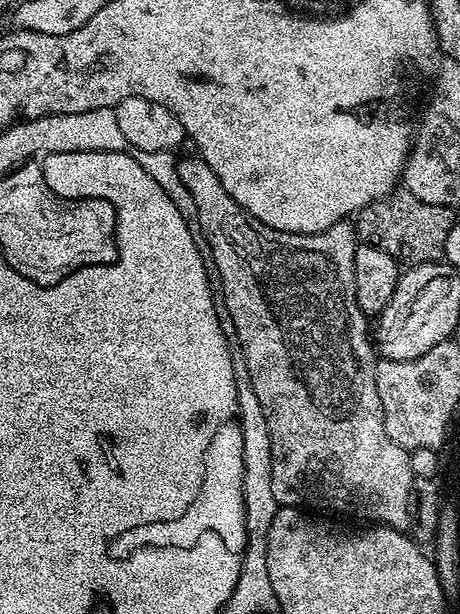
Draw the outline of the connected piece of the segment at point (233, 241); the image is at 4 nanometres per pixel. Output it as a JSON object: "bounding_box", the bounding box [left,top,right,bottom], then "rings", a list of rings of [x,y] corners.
{"bounding_box":[177,157,413,532],"rings":[[[200,157],[193,159],[177,159],[177,172],[183,185],[195,200],[195,213],[199,213],[199,235],[207,245],[211,245],[211,257],[215,257],[215,265],[219,268],[221,289],[219,299],[231,313],[231,325],[235,325],[235,333],[239,333],[239,345],[243,349],[243,357],[247,361],[247,377],[251,381],[251,389],[255,389],[255,397],[259,397],[259,409],[263,409],[263,417],[267,417],[267,433],[271,433],[271,493],[275,493],[275,501],[283,507],[300,505],[313,513],[334,511],[337,515],[350,515],[353,519],[366,519],[366,524],[390,527],[396,531],[408,532],[409,505],[413,497],[413,480],[409,464],[409,452],[404,447],[395,445],[391,437],[387,437],[387,425],[383,417],[383,405],[379,401],[379,389],[375,385],[375,373],[378,360],[375,358],[375,347],[371,342],[371,323],[359,309],[355,301],[355,253],[359,246],[359,235],[352,222],[342,221],[331,225],[331,229],[319,233],[291,233],[276,231],[263,221],[251,217],[223,189],[219,177],[205,164]]]}

